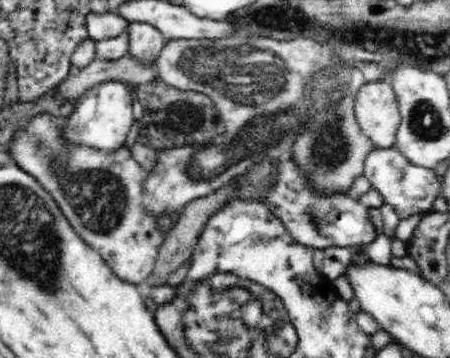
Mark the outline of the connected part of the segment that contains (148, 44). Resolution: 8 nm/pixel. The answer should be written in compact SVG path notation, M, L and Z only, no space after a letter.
M130 22L128 25L128 53L144 63L156 61L163 44L163 33L149 23Z

